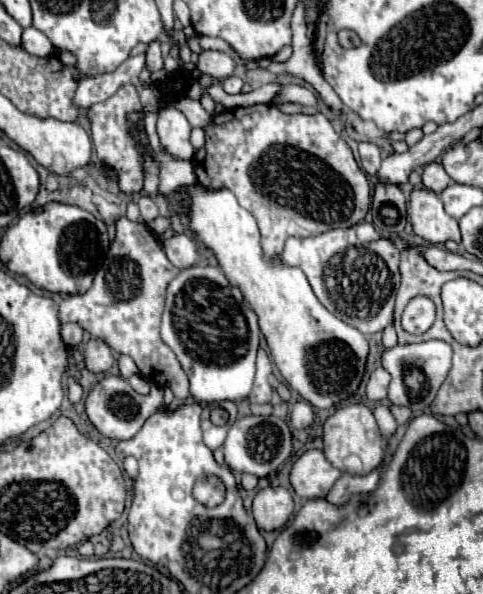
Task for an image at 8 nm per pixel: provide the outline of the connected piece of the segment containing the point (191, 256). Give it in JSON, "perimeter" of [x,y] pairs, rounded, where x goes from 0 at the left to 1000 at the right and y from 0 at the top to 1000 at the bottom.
{"perimeter":[[[377,391],[377,394],[356,397],[352,404],[335,407],[335,414],[340,414],[340,424],[344,424],[348,438],[364,451],[373,451],[373,455],[402,448],[410,441],[410,434],[414,434],[410,418],[402,411],[402,401],[389,391]]]}

